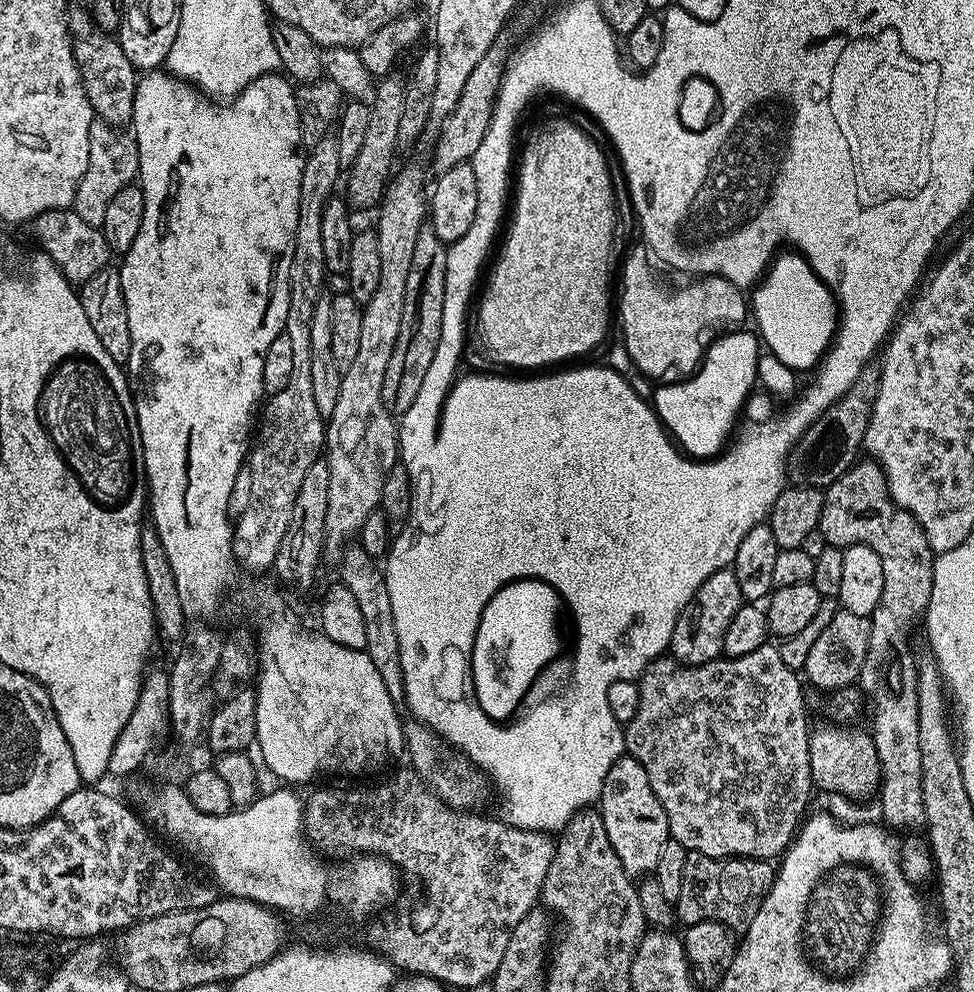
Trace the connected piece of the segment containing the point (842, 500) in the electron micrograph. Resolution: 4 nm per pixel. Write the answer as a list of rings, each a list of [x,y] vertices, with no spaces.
[[[864,458],[853,464],[848,471],[823,489],[824,505],[820,515],[819,535],[840,536],[839,543],[870,546],[878,558],[882,558],[882,598],[874,606],[870,617],[870,646],[866,650],[866,662],[862,670],[858,688],[868,695],[872,703],[872,728],[870,735],[878,750],[880,763],[880,787],[878,789],[879,815],[889,829],[924,828],[924,795],[922,794],[922,750],[918,750],[918,696],[916,694],[917,657],[912,657],[912,644],[908,641],[908,631],[928,611],[930,590],[934,590],[934,553],[926,534],[905,508],[899,508],[888,493],[888,480],[880,465]]]

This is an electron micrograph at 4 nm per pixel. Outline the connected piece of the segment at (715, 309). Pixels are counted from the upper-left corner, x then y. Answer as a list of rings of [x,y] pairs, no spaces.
[[[647,247],[632,248],[628,257],[622,260],[622,280],[624,289],[620,292],[620,332],[624,335],[624,348],[636,368],[644,376],[655,382],[674,384],[692,376],[701,364],[708,349],[718,336],[745,327],[744,319],[749,319],[750,304],[742,293],[741,285],[731,284],[721,276],[697,275],[689,284],[660,284],[658,277],[648,265],[650,252]]]

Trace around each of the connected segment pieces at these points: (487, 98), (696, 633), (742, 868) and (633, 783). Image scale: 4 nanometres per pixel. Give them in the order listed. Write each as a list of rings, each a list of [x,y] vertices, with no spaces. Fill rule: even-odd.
[[[497,42],[490,46],[482,62],[474,66],[470,79],[466,81],[466,87],[462,89],[462,98],[458,98],[458,106],[454,106],[452,113],[439,125],[440,137],[436,140],[436,153],[432,156],[432,164],[437,173],[469,163],[474,150],[478,150],[478,145],[482,143],[482,138],[486,138],[496,94],[500,89],[500,78],[504,75],[509,56],[510,48],[507,48],[504,42]]]
[[[731,567],[718,570],[698,586],[698,594],[682,610],[678,622],[674,626],[670,655],[681,664],[708,664],[712,660],[721,659],[724,651],[726,630],[730,626],[730,618],[738,614],[742,597],[738,590],[738,578]]]
[[[689,852],[686,858],[686,870],[682,870],[682,894],[678,894],[675,903],[676,919],[681,925],[697,924],[703,920],[713,920],[725,924],[733,933],[742,934],[750,926],[758,906],[762,906],[764,895],[770,890],[774,868],[769,861],[751,858],[717,858],[703,856],[700,852]]]
[[[627,754],[620,756],[618,762],[610,766],[606,782],[600,785],[602,794],[598,811],[606,826],[606,838],[610,838],[610,846],[614,846],[614,854],[618,854],[628,876],[651,877],[658,866],[658,854],[662,854],[662,846],[666,846],[670,833],[666,810],[662,810],[662,802],[658,802],[658,794],[654,794],[650,778],[646,778],[646,770],[642,770],[642,762]]]

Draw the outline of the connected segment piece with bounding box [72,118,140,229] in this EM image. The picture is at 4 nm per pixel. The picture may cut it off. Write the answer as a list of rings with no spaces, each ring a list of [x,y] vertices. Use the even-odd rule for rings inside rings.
[[[99,118],[93,119],[90,126],[90,162],[86,162],[86,174],[82,174],[82,182],[78,182],[78,190],[72,203],[78,218],[90,222],[90,226],[103,229],[110,198],[114,198],[114,194],[118,194],[118,190],[122,190],[127,184],[133,183],[139,171],[140,159],[135,135]]]

